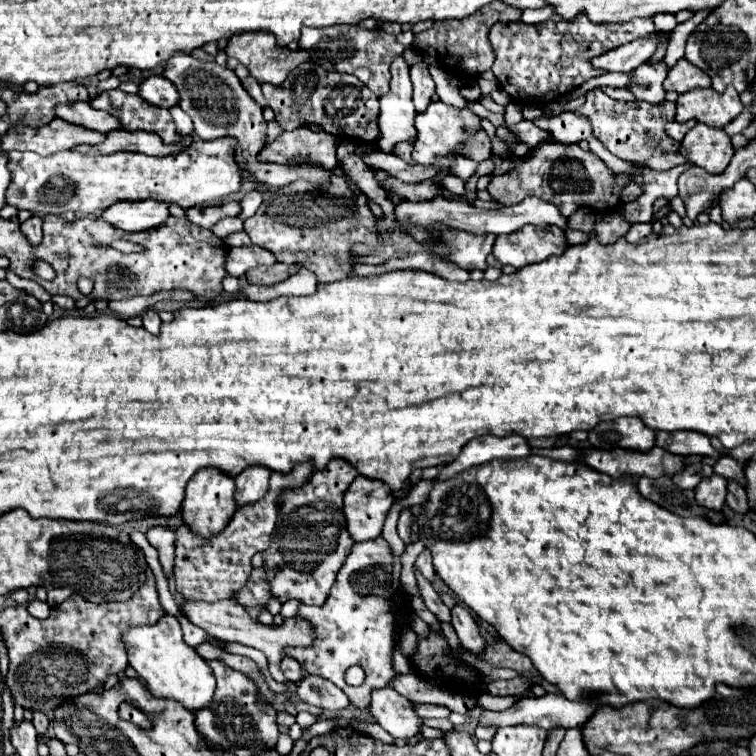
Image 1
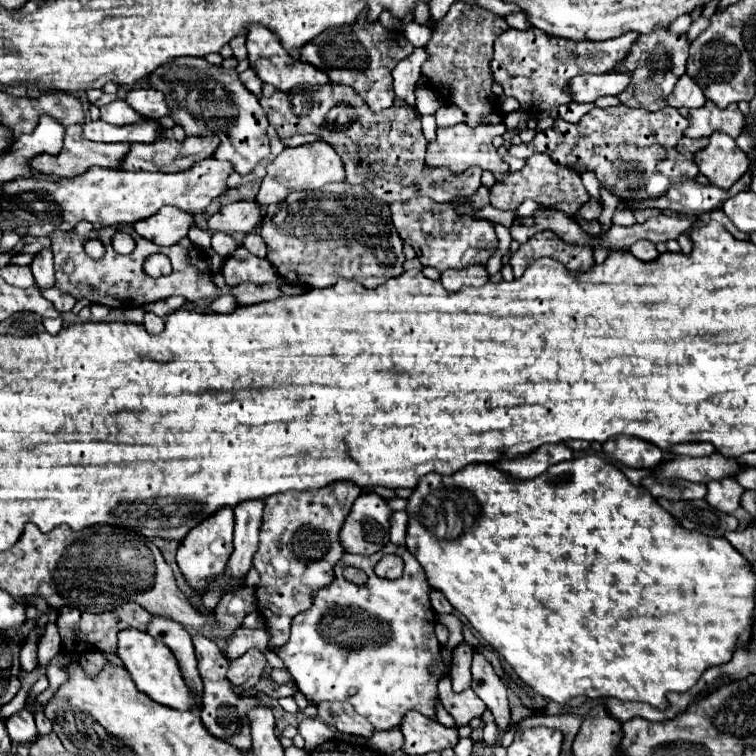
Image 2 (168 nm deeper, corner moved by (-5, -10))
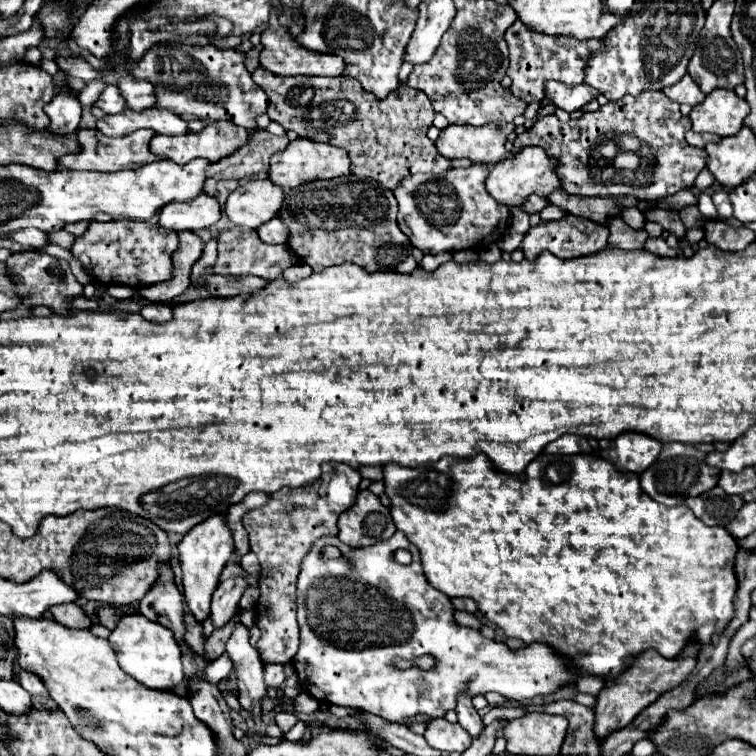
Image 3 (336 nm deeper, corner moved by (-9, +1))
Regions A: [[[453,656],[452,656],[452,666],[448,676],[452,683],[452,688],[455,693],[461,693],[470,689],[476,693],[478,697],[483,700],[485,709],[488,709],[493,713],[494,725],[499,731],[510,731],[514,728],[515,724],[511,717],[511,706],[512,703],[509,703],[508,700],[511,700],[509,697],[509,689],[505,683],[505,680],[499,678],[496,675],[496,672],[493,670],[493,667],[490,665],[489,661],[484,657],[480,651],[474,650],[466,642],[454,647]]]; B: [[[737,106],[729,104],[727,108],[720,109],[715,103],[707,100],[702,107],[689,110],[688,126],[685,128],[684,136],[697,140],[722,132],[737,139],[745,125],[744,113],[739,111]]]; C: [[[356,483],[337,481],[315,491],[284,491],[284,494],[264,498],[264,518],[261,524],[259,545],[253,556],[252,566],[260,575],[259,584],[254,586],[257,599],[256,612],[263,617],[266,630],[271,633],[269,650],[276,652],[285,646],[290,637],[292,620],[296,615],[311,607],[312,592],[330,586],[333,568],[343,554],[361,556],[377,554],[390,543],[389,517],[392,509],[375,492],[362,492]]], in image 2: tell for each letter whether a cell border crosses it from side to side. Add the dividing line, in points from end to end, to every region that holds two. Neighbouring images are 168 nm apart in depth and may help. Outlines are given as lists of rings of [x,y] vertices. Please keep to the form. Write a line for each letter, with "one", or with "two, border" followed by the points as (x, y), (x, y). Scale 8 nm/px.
A: two, border (474, 650), (470, 664), (471, 687)
B: one
C: two, border (362, 492), (349, 507), (349, 511), (340, 527), (338, 539), (344, 553)

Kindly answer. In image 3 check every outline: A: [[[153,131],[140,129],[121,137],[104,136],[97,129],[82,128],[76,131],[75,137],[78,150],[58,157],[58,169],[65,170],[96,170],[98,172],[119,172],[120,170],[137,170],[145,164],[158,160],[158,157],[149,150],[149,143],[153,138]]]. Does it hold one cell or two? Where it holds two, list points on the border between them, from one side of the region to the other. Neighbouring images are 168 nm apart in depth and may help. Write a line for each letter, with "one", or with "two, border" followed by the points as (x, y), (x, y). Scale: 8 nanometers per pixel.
A: one

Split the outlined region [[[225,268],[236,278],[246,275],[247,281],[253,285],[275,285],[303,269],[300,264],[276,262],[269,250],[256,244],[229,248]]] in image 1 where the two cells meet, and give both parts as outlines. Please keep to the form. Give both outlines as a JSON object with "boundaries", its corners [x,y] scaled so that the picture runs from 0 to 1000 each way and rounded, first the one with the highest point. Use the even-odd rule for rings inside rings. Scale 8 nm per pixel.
{"boundaries":[[[[339,323],[303,328],[299,340],[299,358],[312,368],[323,366],[328,358],[345,352],[357,352],[365,347],[365,340],[356,331]]],[[[364,347],[357,352],[339,353],[325,364],[327,372],[335,377],[364,377],[369,372],[381,369],[388,361],[401,356],[397,349],[377,349]]]]}

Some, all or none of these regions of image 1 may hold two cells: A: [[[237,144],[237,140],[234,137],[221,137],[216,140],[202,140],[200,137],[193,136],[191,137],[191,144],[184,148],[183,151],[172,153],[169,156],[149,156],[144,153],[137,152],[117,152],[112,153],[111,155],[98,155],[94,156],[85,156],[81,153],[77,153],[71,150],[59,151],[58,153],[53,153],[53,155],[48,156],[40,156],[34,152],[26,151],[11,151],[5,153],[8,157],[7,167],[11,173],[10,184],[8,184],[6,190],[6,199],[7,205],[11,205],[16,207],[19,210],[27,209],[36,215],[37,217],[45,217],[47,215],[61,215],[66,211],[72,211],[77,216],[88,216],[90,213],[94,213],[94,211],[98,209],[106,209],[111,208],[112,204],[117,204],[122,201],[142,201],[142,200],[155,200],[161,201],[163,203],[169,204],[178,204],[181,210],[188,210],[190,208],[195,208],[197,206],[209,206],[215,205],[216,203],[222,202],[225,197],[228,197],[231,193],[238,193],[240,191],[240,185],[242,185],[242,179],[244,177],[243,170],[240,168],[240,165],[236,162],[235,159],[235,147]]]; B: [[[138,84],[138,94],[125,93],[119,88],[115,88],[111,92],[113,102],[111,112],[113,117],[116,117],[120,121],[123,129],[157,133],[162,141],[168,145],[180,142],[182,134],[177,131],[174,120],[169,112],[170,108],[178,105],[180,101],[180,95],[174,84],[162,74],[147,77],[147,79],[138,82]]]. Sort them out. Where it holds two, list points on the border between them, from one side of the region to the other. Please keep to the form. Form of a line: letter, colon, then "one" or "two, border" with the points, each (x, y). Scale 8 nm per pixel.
A: one
B: two, border (137, 94), (150, 104), (161, 106), (168, 110)

